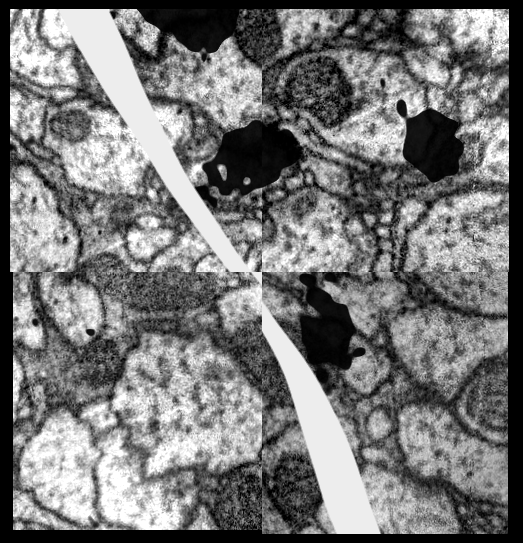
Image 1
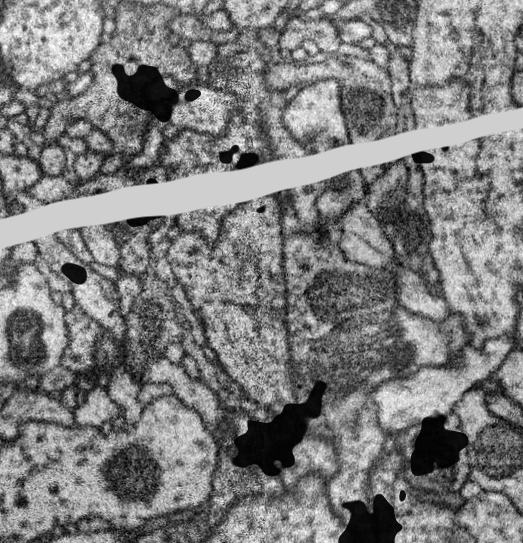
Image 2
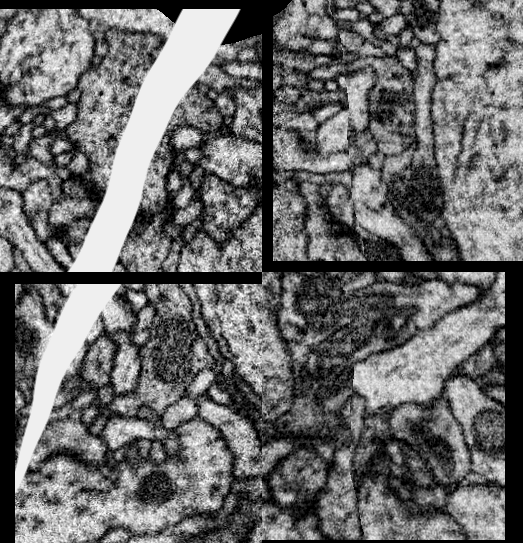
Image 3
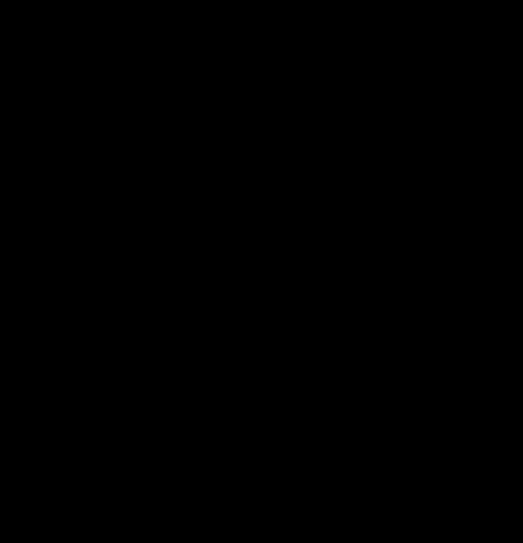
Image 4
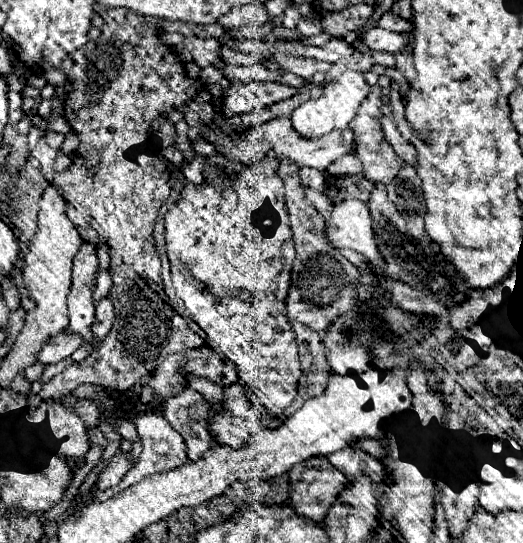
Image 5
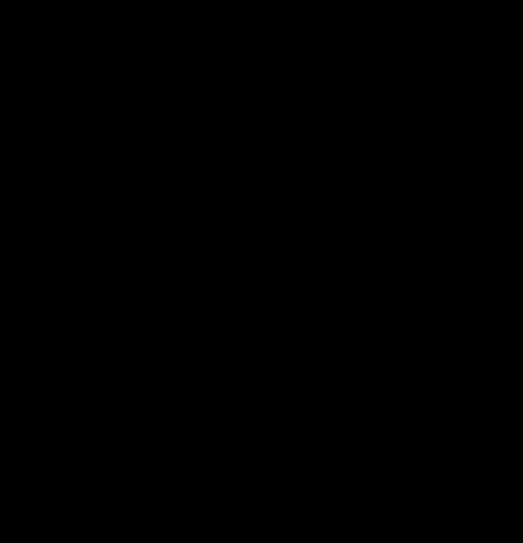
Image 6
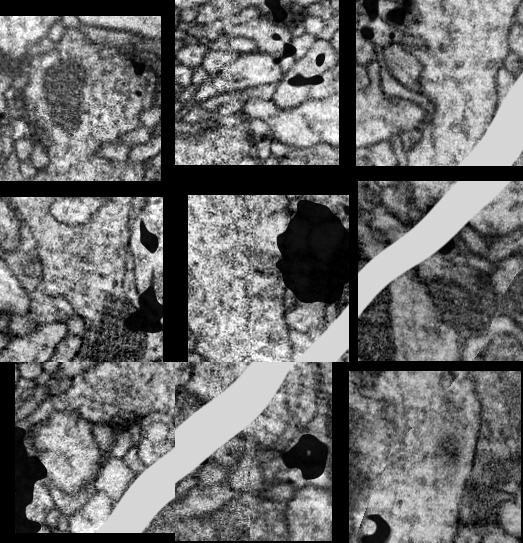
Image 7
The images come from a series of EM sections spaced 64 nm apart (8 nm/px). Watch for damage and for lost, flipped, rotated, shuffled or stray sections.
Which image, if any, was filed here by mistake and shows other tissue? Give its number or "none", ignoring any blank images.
1

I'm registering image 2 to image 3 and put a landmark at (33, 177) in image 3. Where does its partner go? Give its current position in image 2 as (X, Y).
(45, 151)

